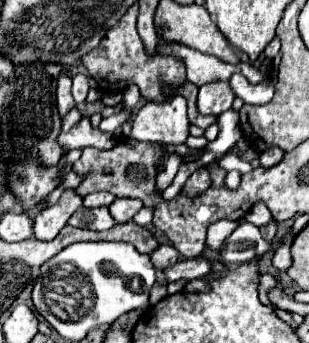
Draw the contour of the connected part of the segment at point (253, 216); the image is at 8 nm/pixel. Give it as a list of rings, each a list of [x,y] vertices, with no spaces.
[[[263,202],[256,203],[245,216],[245,219],[257,227],[266,226],[274,220],[271,212]]]

